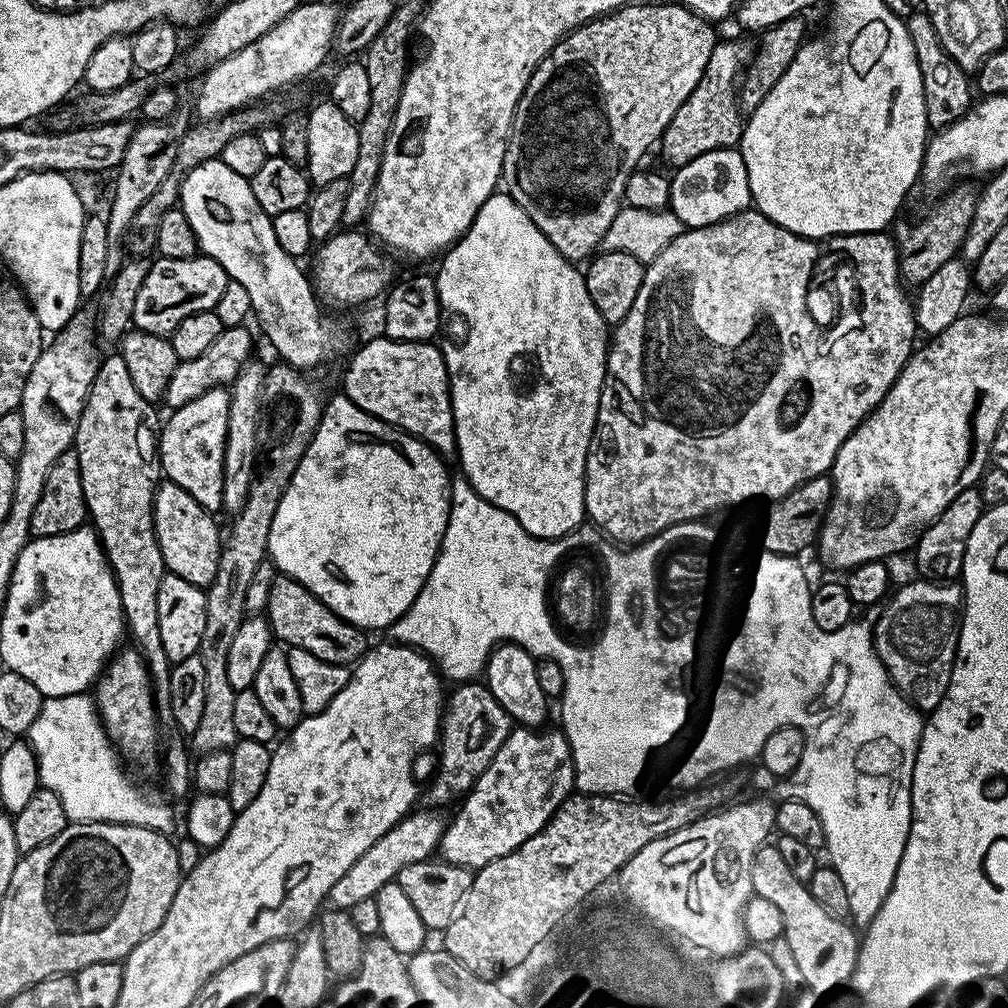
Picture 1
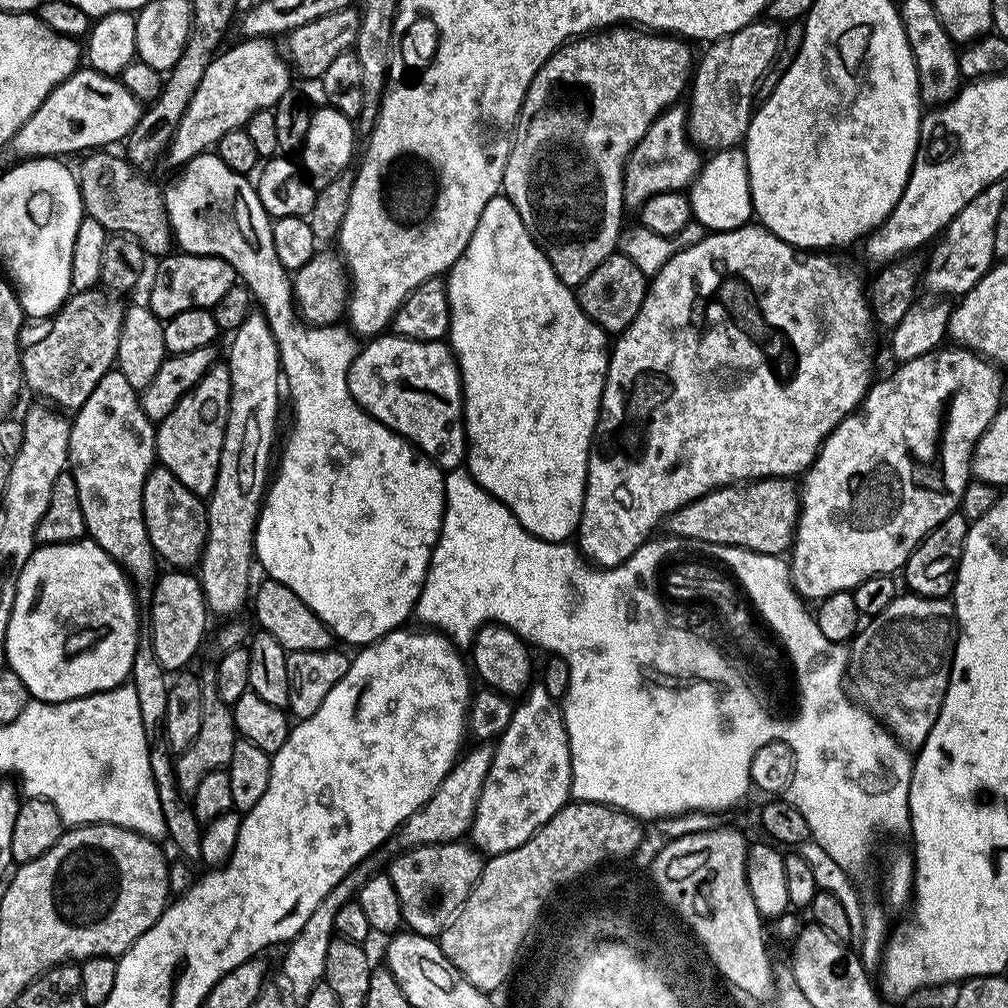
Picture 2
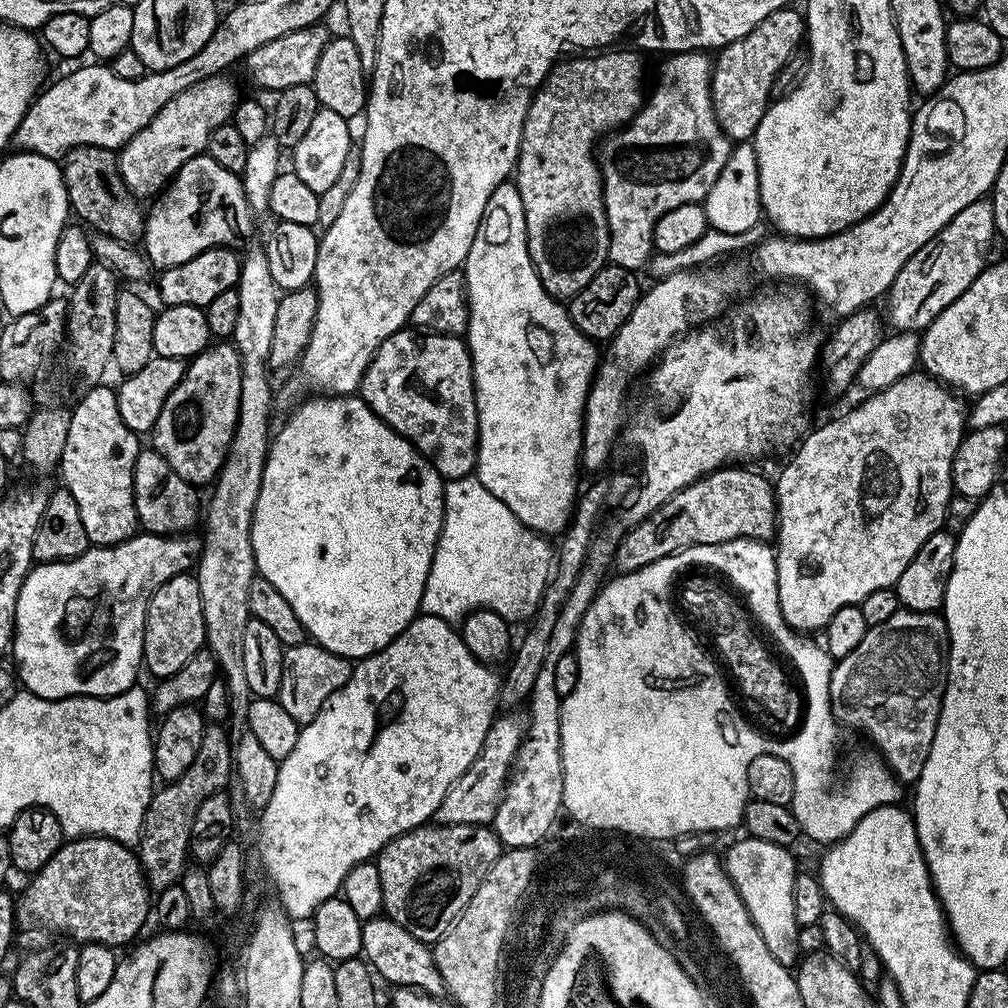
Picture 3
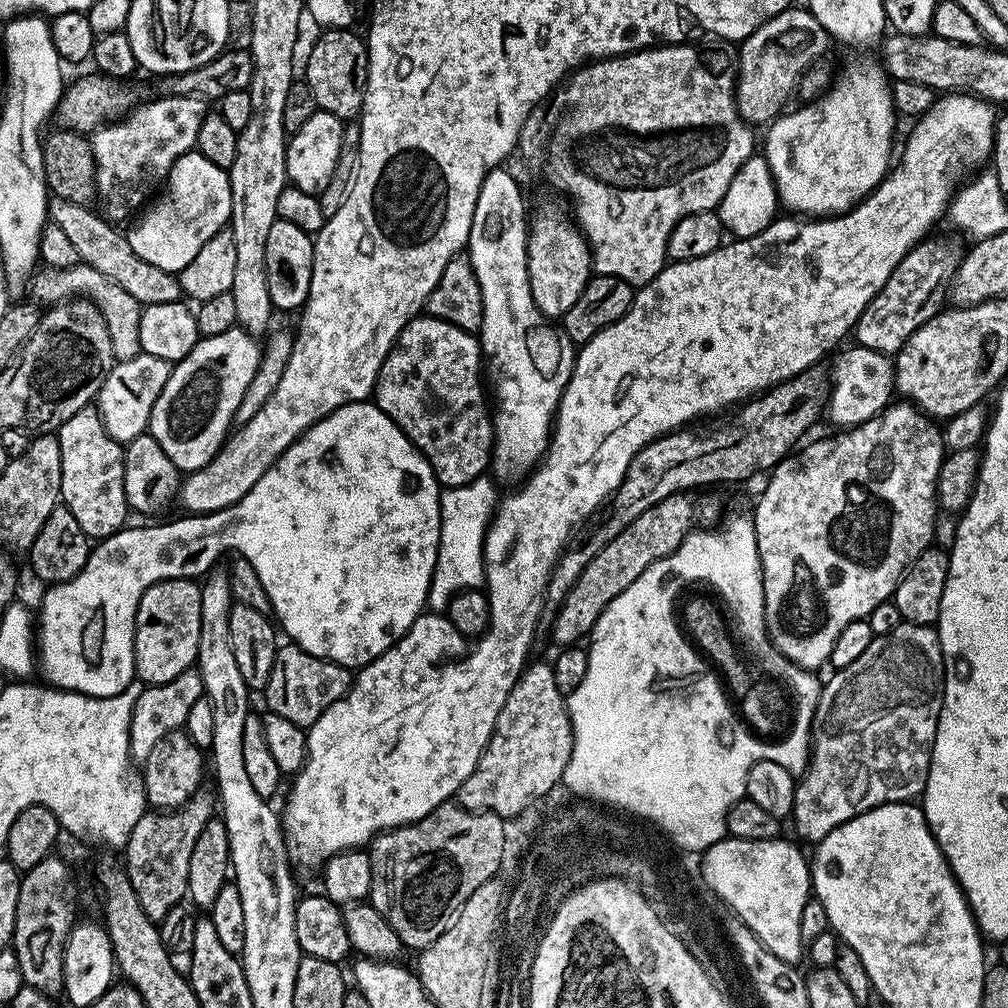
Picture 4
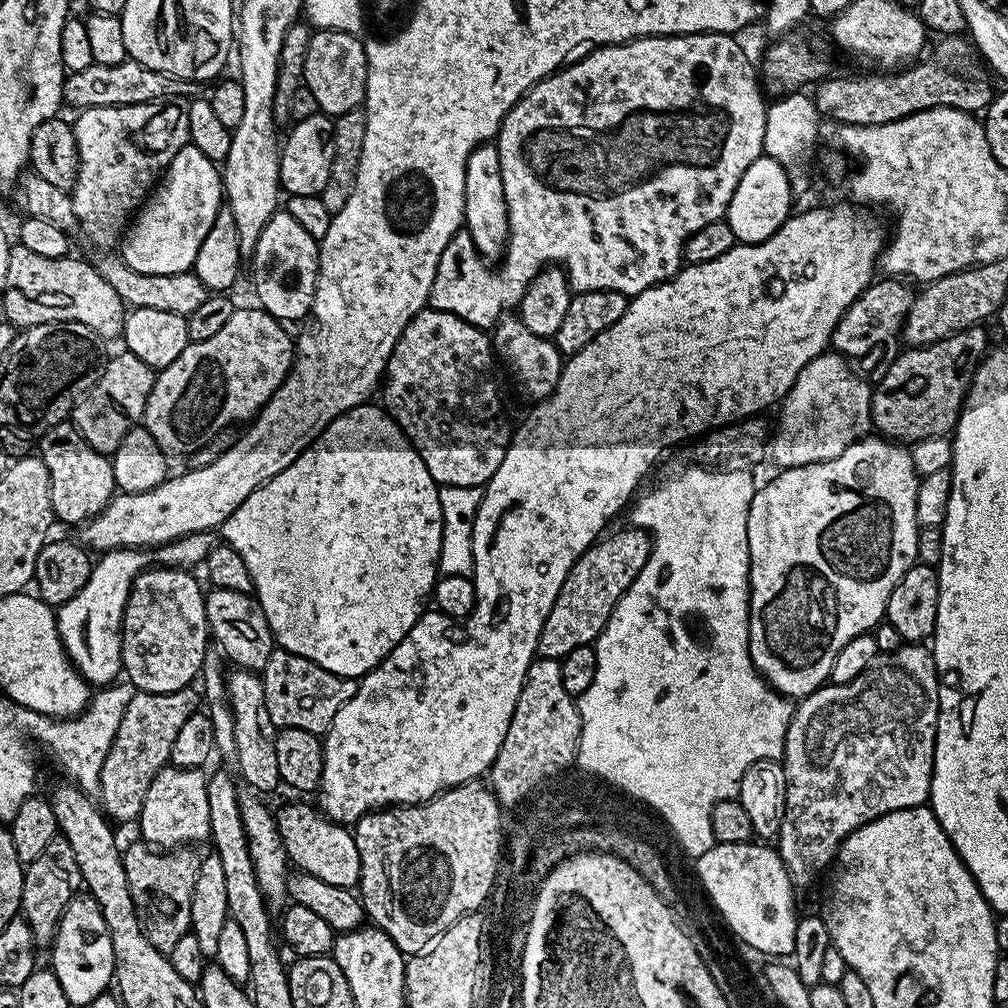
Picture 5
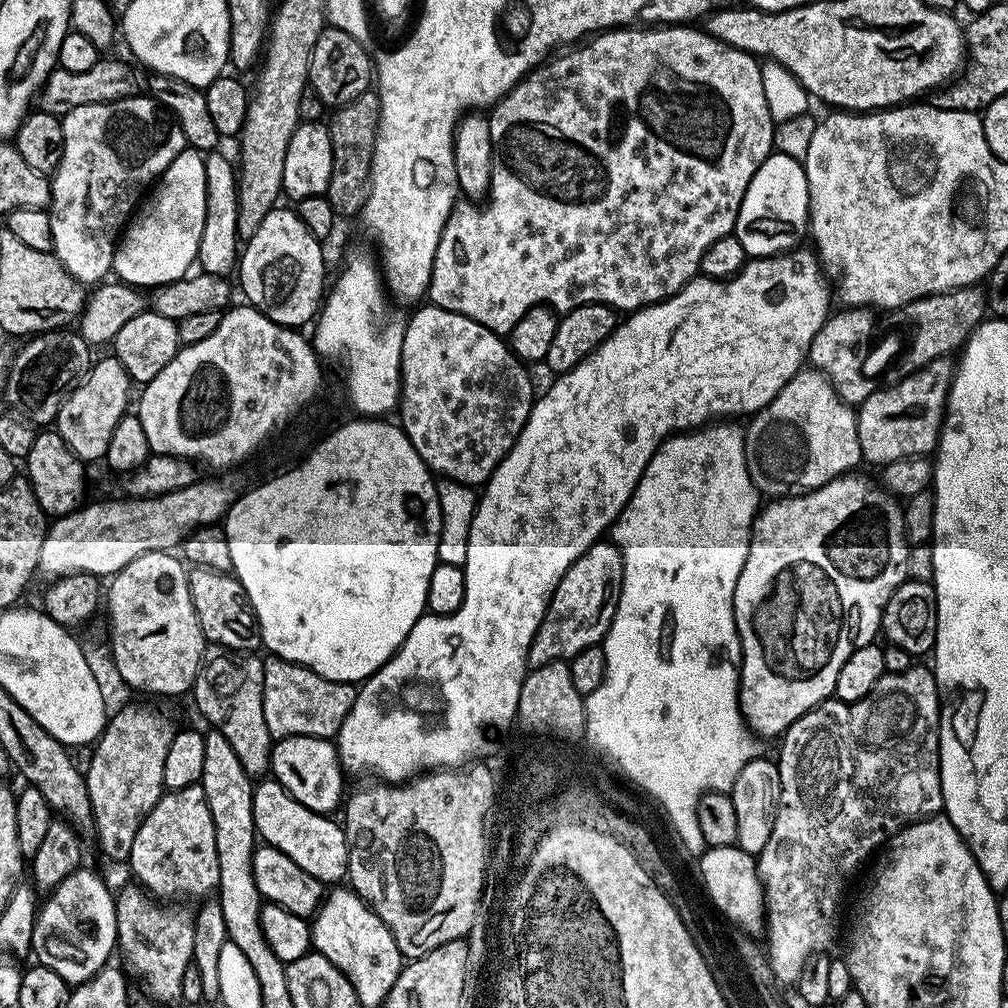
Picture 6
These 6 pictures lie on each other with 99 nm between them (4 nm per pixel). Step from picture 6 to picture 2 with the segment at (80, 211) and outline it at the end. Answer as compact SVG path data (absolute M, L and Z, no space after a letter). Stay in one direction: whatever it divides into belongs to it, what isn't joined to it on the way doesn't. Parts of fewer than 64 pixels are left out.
M244 38L240 42L233 48L225 47L206 66L206 74L202 74L202 82L198 82L198 90L194 90L194 98L190 98L190 106L186 106L186 114L182 114L182 122L178 122L178 130L168 145L166 160L175 166L207 153L222 134L245 127L255 112L275 109L278 98L290 91L288 83L294 80L293 73L271 39Z

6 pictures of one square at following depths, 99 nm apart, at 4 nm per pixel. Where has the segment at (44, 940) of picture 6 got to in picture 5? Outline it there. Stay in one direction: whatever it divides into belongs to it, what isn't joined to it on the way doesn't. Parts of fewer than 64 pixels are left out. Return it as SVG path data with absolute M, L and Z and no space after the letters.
M77 894L72 897L60 919L56 938L50 945L51 952L50 970L56 975L58 982L62 982L62 990L73 1006L87 1006L94 1002L94 998L103 996L109 991L114 980L114 946L110 946L110 930L106 930L106 918L102 918L102 910L92 896Z

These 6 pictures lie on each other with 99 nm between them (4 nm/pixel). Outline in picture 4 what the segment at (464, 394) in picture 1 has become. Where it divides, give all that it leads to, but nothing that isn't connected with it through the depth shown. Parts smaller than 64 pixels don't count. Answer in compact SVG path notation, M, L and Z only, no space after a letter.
M507 167L491 168L486 174L486 178L482 182L482 190L478 194L478 202L474 206L474 222L470 226L470 234L468 235L468 247L466 255L472 264L474 274L478 278L478 286L482 294L482 326L478 333L480 341L480 350L483 359L486 361L486 368L492 371L492 380L496 383L496 400L494 396L494 443L492 445L492 463L491 471L497 472L500 476L520 476L531 473L536 465L544 459L545 452L548 451L548 442L550 433L554 427L556 418L556 410L560 406L560 399L566 390L566 386L572 377L572 367L576 365L577 349L574 347L570 337L564 333L563 327L556 328L551 319L542 314L538 310L538 306L534 306L534 298L530 294L530 278L528 277L528 226L529 221L524 220L524 196L520 193L520 184L507 172Z

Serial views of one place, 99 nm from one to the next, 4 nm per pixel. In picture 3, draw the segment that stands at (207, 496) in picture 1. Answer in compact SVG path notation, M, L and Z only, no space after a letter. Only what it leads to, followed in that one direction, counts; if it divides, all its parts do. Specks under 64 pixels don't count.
M216 342L199 352L197 356L187 361L182 382L174 386L170 398L162 406L162 414L158 414L156 426L150 433L155 451L161 452L186 478L186 482L193 486L200 484L211 485L220 474L220 467L228 459L228 450L232 446L232 435L236 429L236 419L240 409L240 391L242 390L242 370L240 369L240 355L236 352L235 344L231 342Z

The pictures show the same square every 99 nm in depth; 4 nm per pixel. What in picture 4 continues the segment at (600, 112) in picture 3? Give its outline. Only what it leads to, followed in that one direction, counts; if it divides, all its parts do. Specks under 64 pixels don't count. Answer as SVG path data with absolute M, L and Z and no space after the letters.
M544 204L537 210L536 217L531 217L528 226L528 277L530 278L530 294L534 298L534 306L538 306L538 310L540 310L544 316L549 318L563 318L566 314L566 310L570 310L570 306L574 306L574 302L578 302L578 294L582 294L582 290L594 275L592 250L588 247L588 241L584 239L584 234L574 223L573 217L569 215L567 211L565 212L566 213L564 213L556 204Z

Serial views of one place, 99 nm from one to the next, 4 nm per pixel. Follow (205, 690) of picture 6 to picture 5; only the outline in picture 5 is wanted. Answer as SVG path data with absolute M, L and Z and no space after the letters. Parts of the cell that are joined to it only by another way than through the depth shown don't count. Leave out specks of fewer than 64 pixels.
M232 670L227 673L228 705L234 718L234 742L238 742L238 758L235 767L240 768L239 779L257 794L272 792L281 787L278 774L278 750L276 749L276 724L270 722L270 710L266 710L264 681L255 672Z

